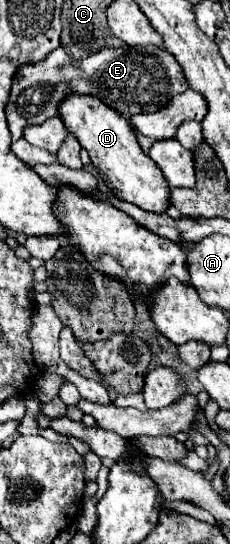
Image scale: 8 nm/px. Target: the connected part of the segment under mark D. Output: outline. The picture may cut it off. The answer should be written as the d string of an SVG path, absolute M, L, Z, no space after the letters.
M68 96L68 100L60 104L60 116L68 132L72 132L80 146L88 150L94 168L114 196L150 212L164 212L170 206L168 184L164 184L164 176L160 176L152 158L142 152L128 118L94 96Z

